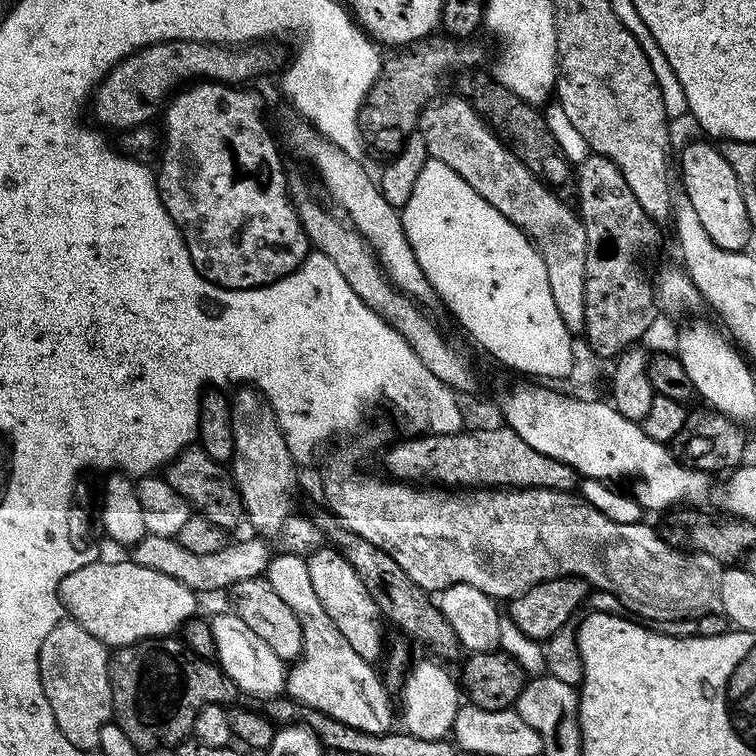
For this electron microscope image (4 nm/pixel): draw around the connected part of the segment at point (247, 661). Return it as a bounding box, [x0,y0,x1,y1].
[211,610,286,698]

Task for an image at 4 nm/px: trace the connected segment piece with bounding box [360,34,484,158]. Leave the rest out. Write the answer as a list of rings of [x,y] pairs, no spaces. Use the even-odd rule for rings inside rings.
[[[447,35],[428,36],[425,40],[416,40],[405,52],[400,52],[397,56],[392,56],[383,61],[380,66],[380,73],[370,86],[366,94],[363,106],[360,107],[360,139],[365,145],[368,144],[376,152],[381,152],[384,158],[391,158],[403,147],[405,137],[417,131],[420,122],[420,112],[427,108],[429,104],[437,99],[436,91],[440,88],[440,76],[448,72],[448,68],[455,70],[472,70],[484,60],[484,52],[476,42],[461,42],[456,38],[449,38]]]

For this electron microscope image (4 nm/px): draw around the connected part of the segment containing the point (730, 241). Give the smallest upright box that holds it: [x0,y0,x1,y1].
[680,139,752,252]

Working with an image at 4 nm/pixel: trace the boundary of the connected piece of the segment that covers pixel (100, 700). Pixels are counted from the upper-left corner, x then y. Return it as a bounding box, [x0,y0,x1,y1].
[40,622,114,753]

